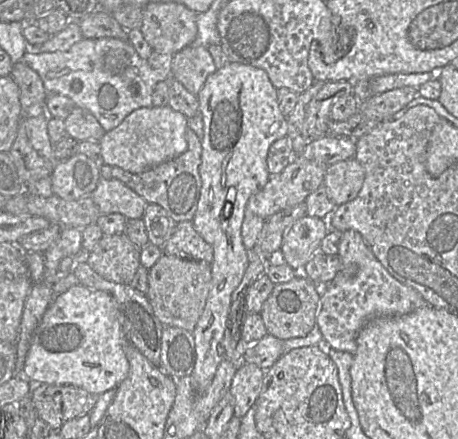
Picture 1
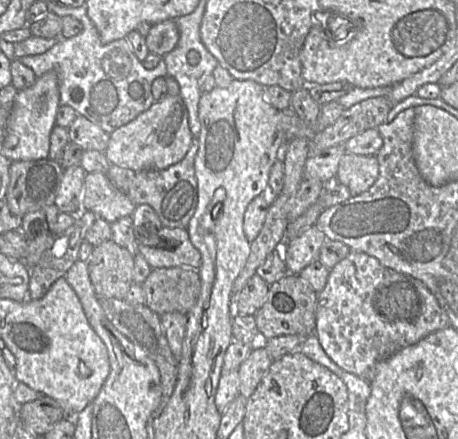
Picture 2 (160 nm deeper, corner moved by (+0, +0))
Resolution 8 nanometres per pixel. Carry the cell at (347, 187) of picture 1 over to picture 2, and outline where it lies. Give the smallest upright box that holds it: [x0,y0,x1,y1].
[335,153,379,196]

